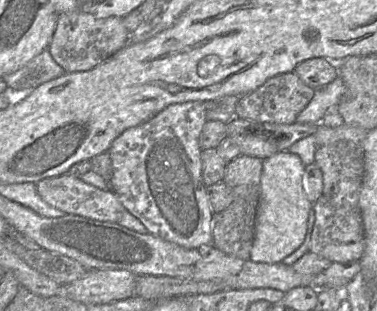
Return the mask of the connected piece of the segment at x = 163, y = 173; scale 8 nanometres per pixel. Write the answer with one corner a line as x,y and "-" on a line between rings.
190,101
171,104
147,122
126,129
111,144
108,153
112,161
109,187
115,192
126,210
136,216
148,233
185,248
212,245
212,219
208,194
202,177
199,138
207,122
205,103

